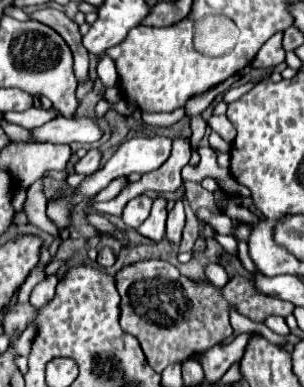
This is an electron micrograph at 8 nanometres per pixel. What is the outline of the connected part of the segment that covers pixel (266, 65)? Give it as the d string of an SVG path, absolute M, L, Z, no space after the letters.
M276 32L264 46L262 50L256 54L254 62L252 62L252 68L264 68L264 70L270 70L278 64L284 62L284 48L282 48L282 36L284 32Z

